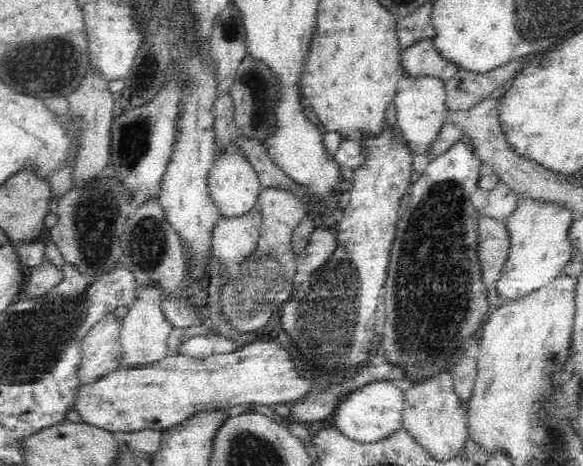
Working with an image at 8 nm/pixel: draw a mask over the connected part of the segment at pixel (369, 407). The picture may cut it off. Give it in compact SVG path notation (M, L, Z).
M391 379L369 381L353 389L335 410L335 424L343 434L360 443L377 442L402 428L404 411L403 385Z

